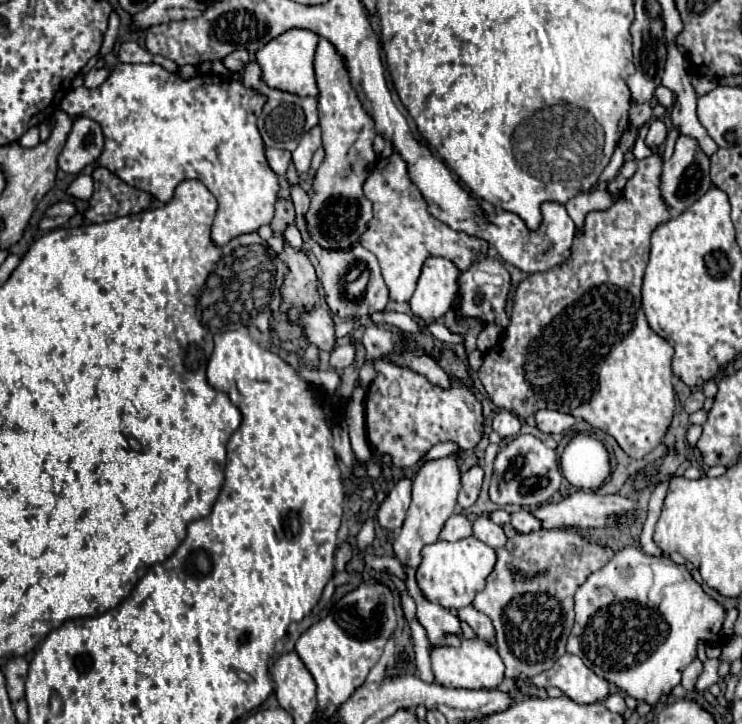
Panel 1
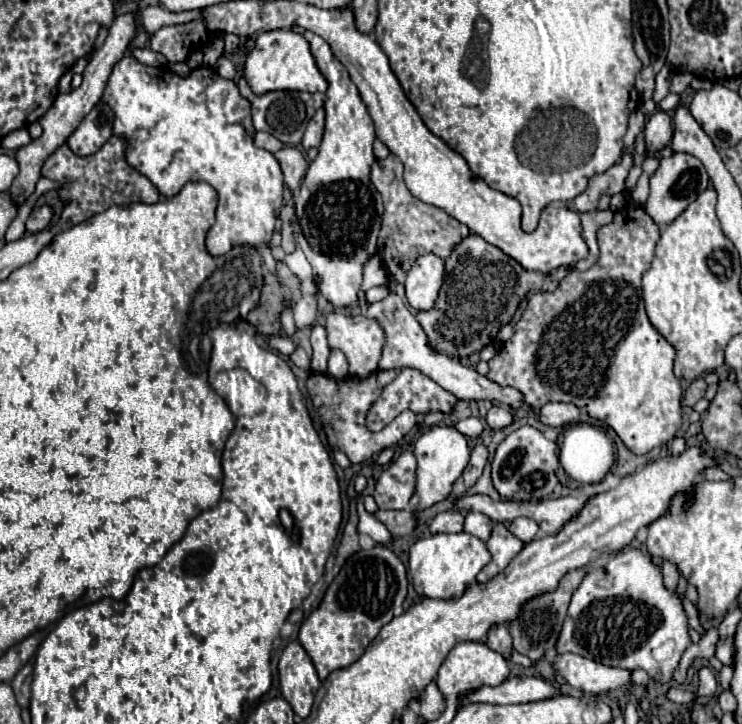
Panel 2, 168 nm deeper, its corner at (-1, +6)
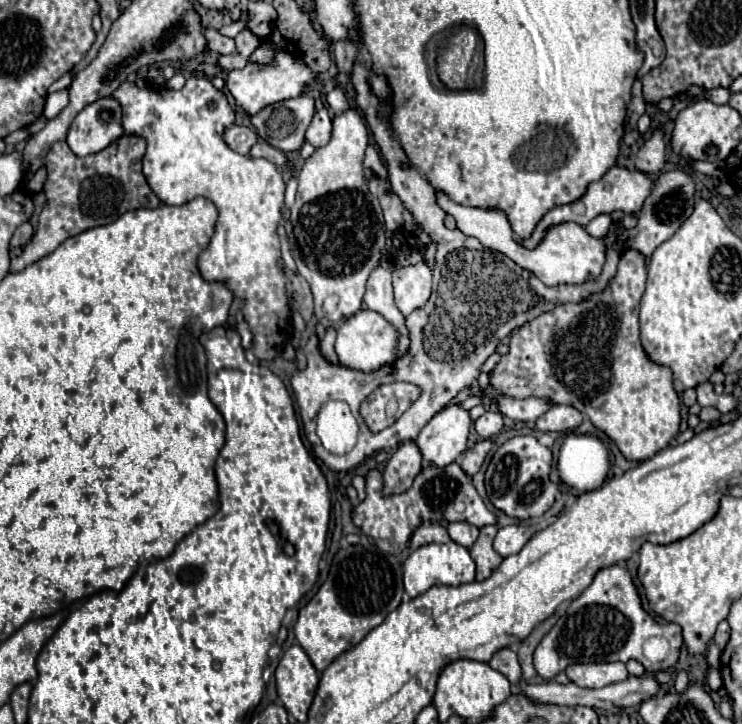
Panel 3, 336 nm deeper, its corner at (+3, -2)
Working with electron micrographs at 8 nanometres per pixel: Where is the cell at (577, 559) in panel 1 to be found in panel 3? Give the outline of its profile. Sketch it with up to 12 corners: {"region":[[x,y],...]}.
{"region":[[482,526],[470,548],[476,580],[484,580],[502,562],[492,548],[498,526]]}

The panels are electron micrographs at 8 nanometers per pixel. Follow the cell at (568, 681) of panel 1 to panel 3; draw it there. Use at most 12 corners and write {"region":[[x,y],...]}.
{"region":[[622,662],[572,664],[568,678],[582,688],[626,680]]}

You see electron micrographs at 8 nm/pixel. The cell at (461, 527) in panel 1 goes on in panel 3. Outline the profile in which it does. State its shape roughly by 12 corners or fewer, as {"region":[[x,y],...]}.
{"region":[[422,524],[410,538],[410,548],[450,542],[440,524]]}

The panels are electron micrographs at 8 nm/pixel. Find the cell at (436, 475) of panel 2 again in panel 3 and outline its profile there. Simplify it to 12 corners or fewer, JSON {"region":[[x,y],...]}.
{"region":[[444,406],[416,438],[424,460],[446,466],[466,450],[470,412]]}

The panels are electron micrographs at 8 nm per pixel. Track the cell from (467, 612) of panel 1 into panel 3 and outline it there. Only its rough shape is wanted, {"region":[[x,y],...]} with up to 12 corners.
{"region":[[510,648],[496,652],[488,664],[512,684],[520,680],[518,656]]}

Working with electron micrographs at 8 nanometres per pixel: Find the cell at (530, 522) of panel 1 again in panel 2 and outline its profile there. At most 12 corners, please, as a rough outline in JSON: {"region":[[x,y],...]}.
{"region":[[516,518],[508,528],[524,542],[534,540],[538,524],[530,518]]}

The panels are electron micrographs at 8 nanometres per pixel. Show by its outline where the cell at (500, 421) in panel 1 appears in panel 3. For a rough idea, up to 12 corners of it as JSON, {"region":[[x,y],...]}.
{"region":[[484,412],[474,428],[478,436],[492,438],[502,430],[500,412]]}

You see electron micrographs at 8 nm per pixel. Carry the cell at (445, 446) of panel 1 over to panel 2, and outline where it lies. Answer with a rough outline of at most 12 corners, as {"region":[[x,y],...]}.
{"region":[[470,416],[456,424],[456,430],[468,438],[478,438],[484,426]]}

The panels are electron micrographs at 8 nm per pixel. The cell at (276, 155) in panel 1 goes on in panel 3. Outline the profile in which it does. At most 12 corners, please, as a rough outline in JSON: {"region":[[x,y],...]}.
{"region":[[246,124],[224,130],[224,142],[238,154],[248,154],[258,142]]}

